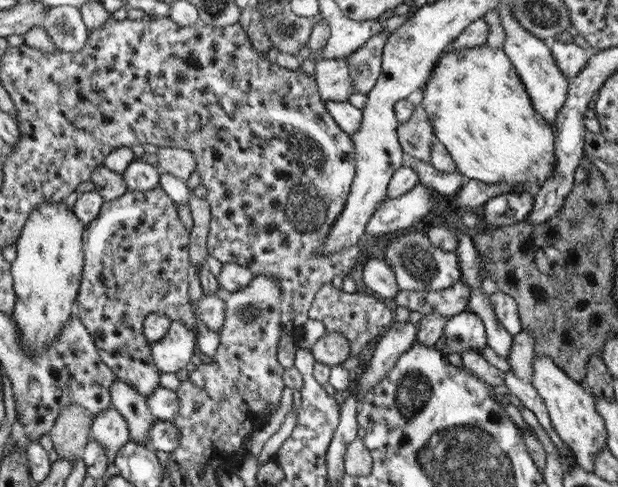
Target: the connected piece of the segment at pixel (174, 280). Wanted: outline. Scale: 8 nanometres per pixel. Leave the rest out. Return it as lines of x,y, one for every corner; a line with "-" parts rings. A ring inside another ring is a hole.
160,185
150,189
149,191
139,191
128,189
117,200
111,200
104,202
101,206
98,216
90,223
86,225
85,235
83,238
82,249
85,251
85,267
83,268
83,282
82,289
79,290
78,303
79,313
76,314
79,319
82,319
85,323
87,330
91,333
95,333
95,341
99,341
98,353
103,353
103,363
106,363
114,373
117,374
118,381
127,383
135,389
135,392
147,397
153,393
155,389
159,388
159,370
155,365
154,359
151,359
151,348
147,339
143,337
143,319
146,319
151,314
165,314
165,309
169,305
181,305
181,315
187,315
187,321
193,321
193,333
197,337
198,317
193,317
193,311
189,309
189,297
187,297
187,291
189,291
189,279
187,279
187,271
189,271
189,231
185,229
185,224
181,223
178,214
178,205
171,199

